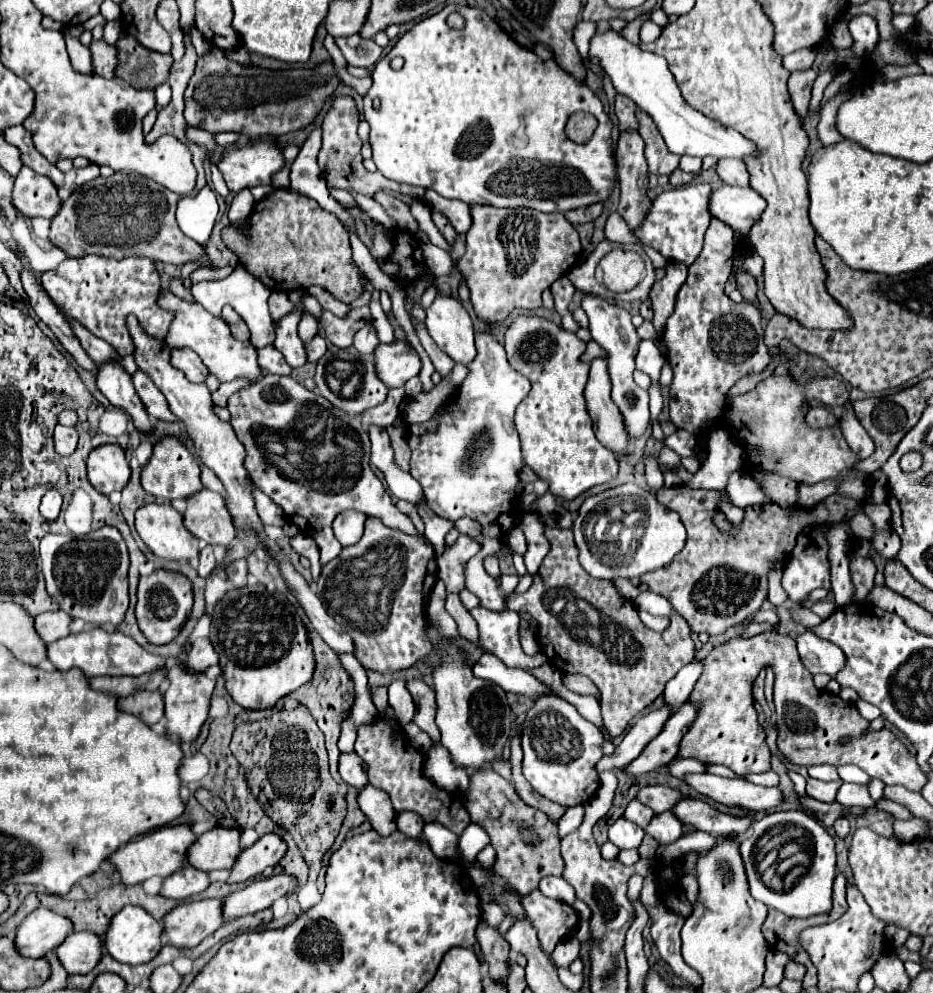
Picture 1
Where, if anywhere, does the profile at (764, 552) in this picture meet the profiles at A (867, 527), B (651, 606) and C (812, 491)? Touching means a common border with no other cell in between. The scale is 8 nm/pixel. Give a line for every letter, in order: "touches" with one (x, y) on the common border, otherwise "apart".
A: touches (854, 515)
B: touches (665, 598)
C: touches (818, 502)

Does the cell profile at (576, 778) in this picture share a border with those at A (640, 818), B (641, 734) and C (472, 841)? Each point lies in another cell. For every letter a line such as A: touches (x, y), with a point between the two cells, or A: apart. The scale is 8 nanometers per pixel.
A: apart
B: touches (598, 764)
C: apart

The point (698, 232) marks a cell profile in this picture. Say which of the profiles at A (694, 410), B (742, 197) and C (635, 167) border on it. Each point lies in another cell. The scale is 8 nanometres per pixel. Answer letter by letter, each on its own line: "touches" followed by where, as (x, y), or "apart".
A: touches (703, 243)
B: touches (708, 204)
C: touches (644, 215)

